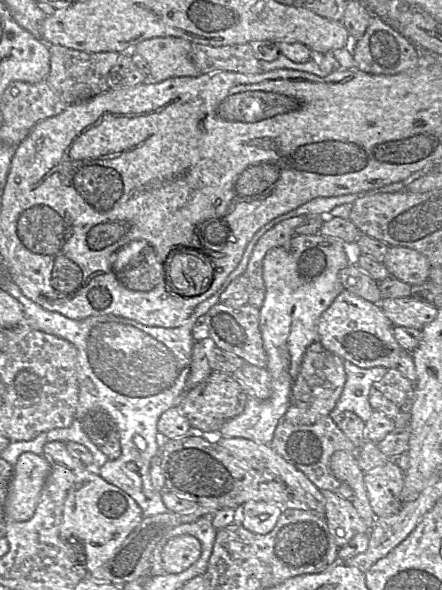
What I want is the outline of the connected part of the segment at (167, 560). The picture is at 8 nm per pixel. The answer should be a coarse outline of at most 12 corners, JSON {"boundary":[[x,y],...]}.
{"boundary":[[192,535],[169,539],[162,549],[167,574],[179,574],[201,555]]}

